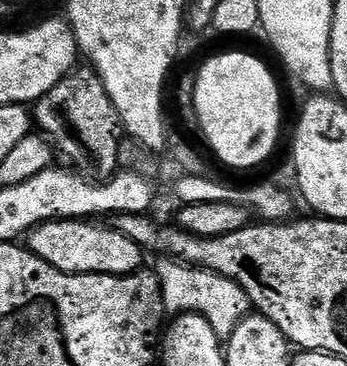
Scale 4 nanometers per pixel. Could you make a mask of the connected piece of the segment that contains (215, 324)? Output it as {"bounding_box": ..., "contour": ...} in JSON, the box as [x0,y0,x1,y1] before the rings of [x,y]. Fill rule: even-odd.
{"bounding_box":[153,259,249,339],"contour":[[[159,259],[156,262],[153,268],[163,288],[163,307],[168,314],[199,313],[221,339],[231,337],[237,323],[248,316],[249,302],[245,291],[233,279],[208,269],[196,269],[194,265],[185,265],[181,261]]]}

